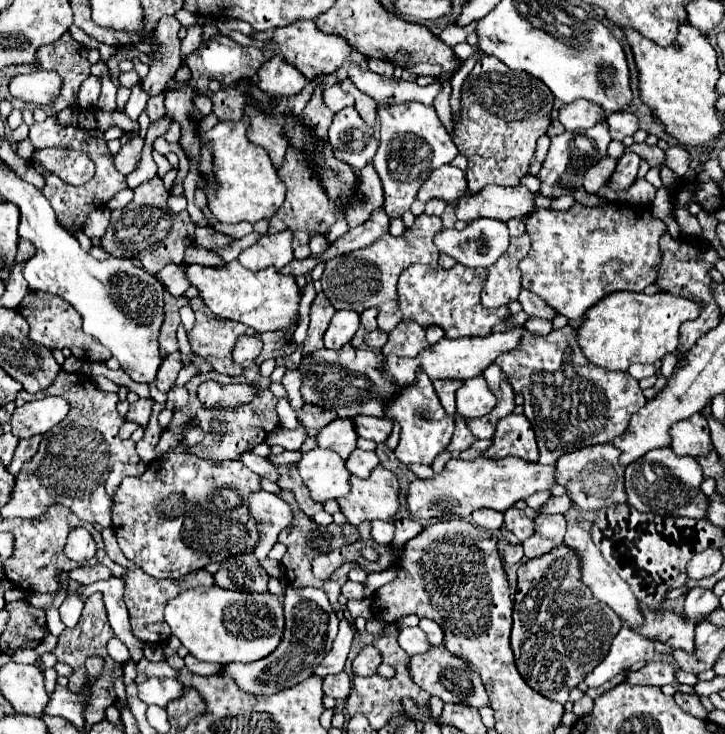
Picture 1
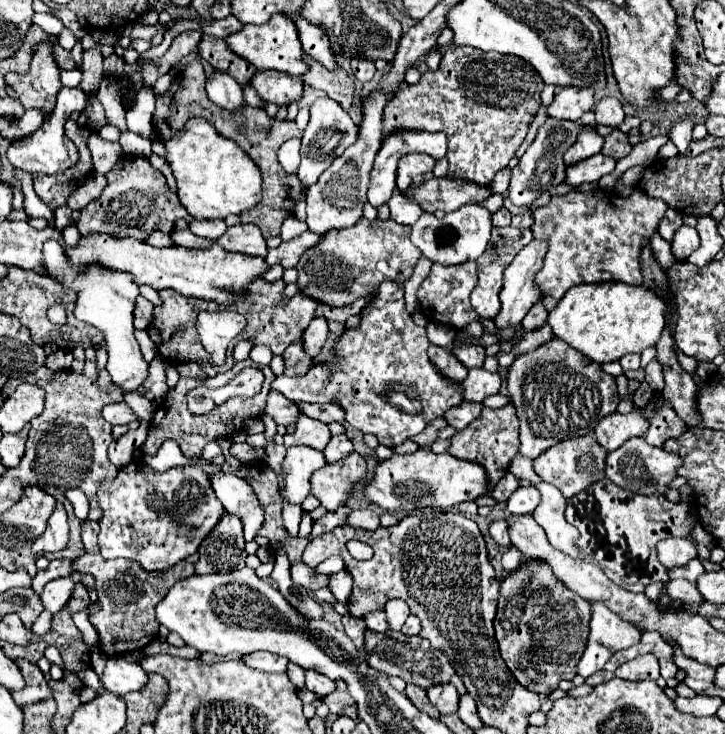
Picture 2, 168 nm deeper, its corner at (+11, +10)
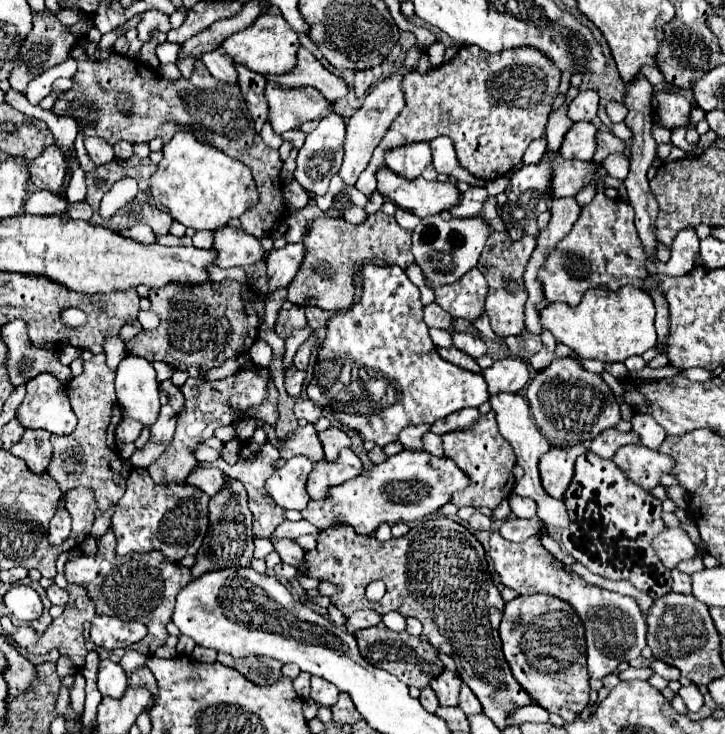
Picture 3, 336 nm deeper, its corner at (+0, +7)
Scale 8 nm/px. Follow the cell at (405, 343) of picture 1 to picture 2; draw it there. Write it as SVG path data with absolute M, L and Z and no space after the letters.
M384 281L374 299L362 307L360 323L352 329L346 329L338 341L334 343L332 351L340 363L328 367L324 363L316 363L304 377L286 377L280 375L272 381L272 389L280 391L290 401L304 401L304 403L338 403L346 411L346 423L362 433L372 433L378 437L380 445L394 447L410 439L412 435L420 433L432 419L442 417L448 409L462 403L460 385L448 381L428 359L426 349L430 341L426 337L426 329L418 327L412 321L412 315L404 307L404 287L396 281Z

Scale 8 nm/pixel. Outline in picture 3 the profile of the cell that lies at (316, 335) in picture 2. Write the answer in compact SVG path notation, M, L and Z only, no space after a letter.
M311 334L311 336L299 346L299 350L297 350L295 358L293 358L293 364L295 364L297 370L305 370L305 368L307 368L309 358L311 358L311 354L317 350L317 346L319 346L319 338L317 338L315 334Z

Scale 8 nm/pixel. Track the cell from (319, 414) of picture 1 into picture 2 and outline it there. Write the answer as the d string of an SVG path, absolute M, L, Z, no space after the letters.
M270 391L268 393L268 401L266 401L266 409L264 415L272 417L278 425L290 425L300 417L300 411L296 407L296 403L288 401L282 393L278 391Z

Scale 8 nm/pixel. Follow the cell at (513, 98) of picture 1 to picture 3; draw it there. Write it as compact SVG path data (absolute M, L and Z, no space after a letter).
M463 46L451 62L429 70L429 74L425 76L421 76L419 72L411 72L411 76L407 76L407 84L403 84L403 92L407 92L407 106L403 108L401 116L395 118L395 124L391 124L391 130L381 140L381 144L375 148L367 170L361 172L355 186L365 196L371 196L377 186L375 174L385 166L385 152L415 142L431 142L437 136L449 136L455 142L459 164L475 178L489 182L497 176L507 174L521 162L527 146L543 136L551 104L557 96L559 78L561 72L551 66L545 56L539 56L539 52L531 52L531 48L511 48L511 52L491 54L475 46Z

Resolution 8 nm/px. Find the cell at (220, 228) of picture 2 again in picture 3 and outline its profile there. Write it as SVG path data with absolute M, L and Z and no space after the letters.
M199 230L195 236L193 236L193 246L195 248L211 248L213 246L213 236L215 232L213 230Z

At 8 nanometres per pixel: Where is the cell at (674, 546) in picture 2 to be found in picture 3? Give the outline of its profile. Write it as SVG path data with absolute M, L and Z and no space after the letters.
M665 528L653 540L653 548L655 548L657 556L661 558L661 562L665 564L665 568L669 568L669 570L677 568L679 562L691 560L697 556L695 544L689 540L689 536L683 528Z

